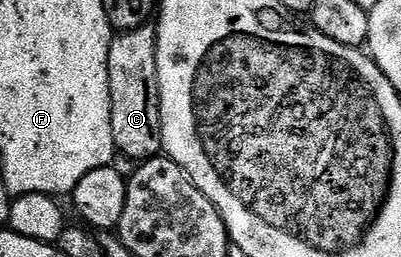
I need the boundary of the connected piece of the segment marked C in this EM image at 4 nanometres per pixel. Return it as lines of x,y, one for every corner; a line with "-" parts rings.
153,26
123,31
111,38
108,85
115,152
133,161
155,158
162,151
162,102
158,96
158,32

